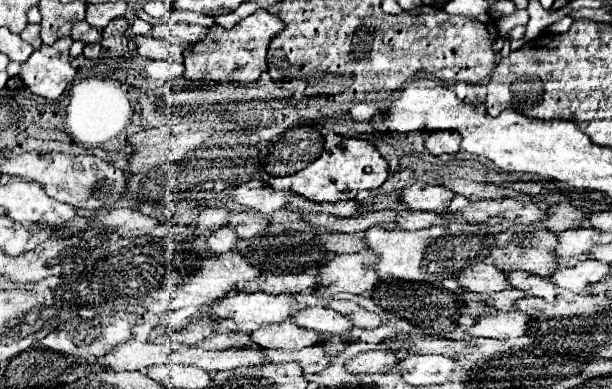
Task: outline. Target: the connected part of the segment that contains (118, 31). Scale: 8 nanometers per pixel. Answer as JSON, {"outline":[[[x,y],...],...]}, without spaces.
{"outline":[[[126,19],[110,21],[102,31],[102,41],[84,47],[84,57],[100,59],[100,57],[122,57],[122,55],[126,55],[126,51],[128,51],[126,35],[124,35],[126,29],[128,29]]]}

